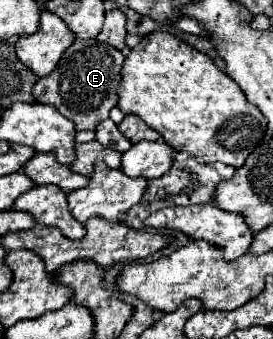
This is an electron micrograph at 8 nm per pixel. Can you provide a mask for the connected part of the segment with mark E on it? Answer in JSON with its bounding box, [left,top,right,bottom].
[32,39,124,131]

